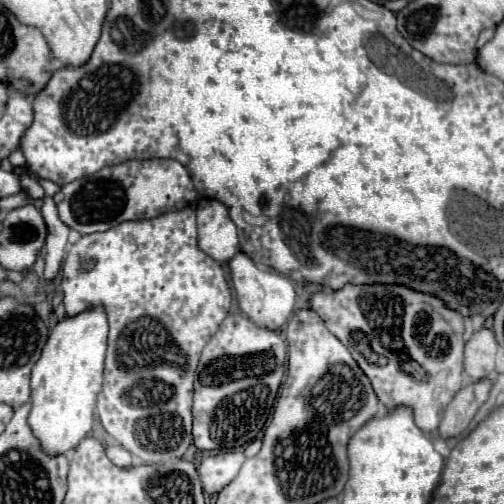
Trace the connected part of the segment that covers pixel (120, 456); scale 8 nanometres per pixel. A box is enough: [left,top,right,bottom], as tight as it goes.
[106,445,134,469]

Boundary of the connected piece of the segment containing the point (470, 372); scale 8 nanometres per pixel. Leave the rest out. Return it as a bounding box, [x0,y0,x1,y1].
[464,329,498,383]

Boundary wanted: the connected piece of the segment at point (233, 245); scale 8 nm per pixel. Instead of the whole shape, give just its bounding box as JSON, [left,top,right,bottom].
[196,199,238,263]

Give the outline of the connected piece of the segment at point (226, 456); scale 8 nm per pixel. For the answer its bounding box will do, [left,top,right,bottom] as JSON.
[198,453,244,495]

